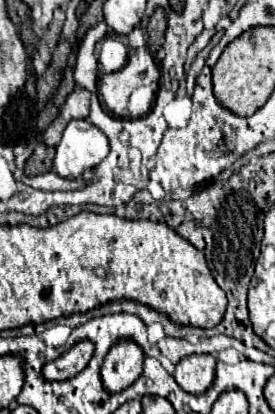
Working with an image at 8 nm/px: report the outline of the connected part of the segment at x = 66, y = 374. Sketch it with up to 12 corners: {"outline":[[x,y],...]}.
{"outline":[[81,341],[41,369],[45,381],[65,381],[87,367],[93,343]]}

